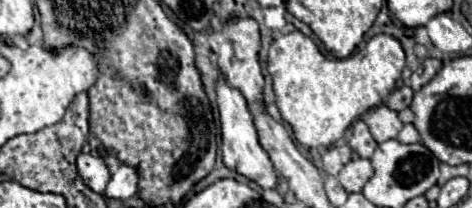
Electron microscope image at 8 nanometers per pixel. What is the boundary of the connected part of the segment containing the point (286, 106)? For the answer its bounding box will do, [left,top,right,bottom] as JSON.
[267,30,405,148]

